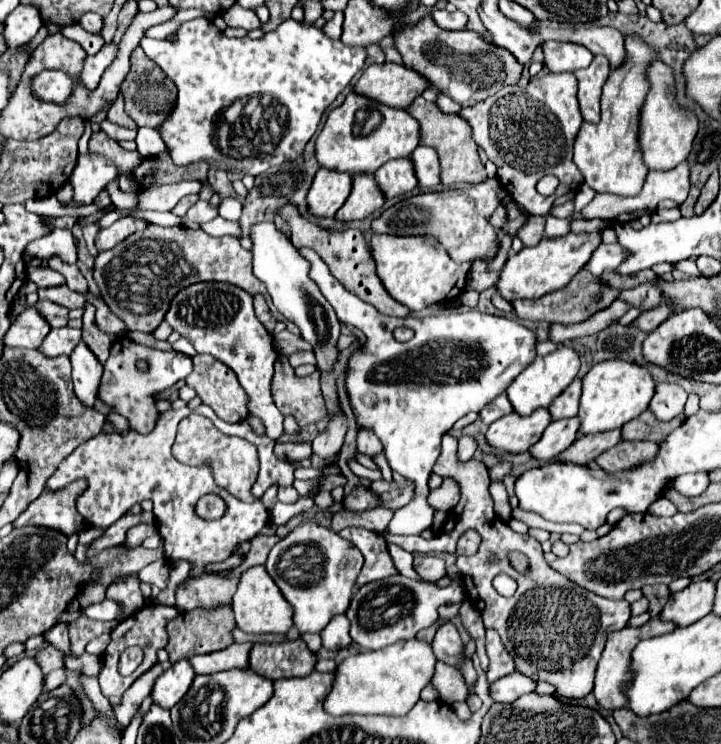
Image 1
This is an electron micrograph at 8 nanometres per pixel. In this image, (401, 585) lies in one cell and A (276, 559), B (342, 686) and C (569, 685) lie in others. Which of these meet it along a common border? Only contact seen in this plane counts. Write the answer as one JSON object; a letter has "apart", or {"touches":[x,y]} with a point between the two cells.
{"A":{"touches":[350,601]},"B":{"touches":[389,644]},"C":{"touches":[463,585]}}

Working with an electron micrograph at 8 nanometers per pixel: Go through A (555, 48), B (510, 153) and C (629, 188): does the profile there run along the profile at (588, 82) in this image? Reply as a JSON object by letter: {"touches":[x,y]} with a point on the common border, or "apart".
{"A":{"touches":[585,66]},"B":{"touches":[577,95]},"C":{"touches":[599,102]}}

